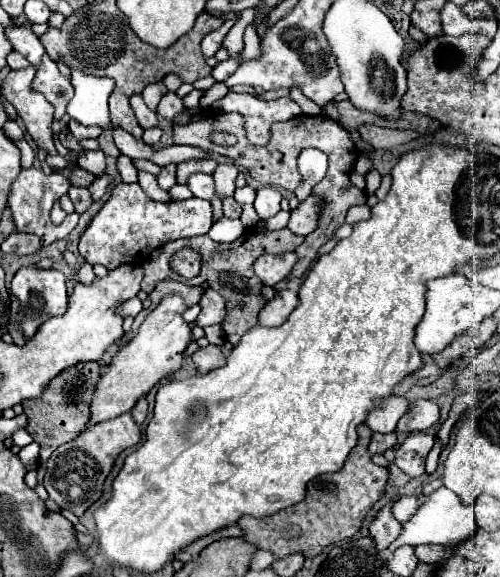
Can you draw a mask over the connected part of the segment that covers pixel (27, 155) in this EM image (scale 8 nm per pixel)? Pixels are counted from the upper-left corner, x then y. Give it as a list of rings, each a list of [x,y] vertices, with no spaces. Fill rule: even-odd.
[[[18,141],[16,145],[18,145],[18,149],[22,151],[22,167],[24,167],[24,169],[30,169],[32,163],[34,163],[34,159],[36,159],[34,149],[32,149],[26,141]]]

